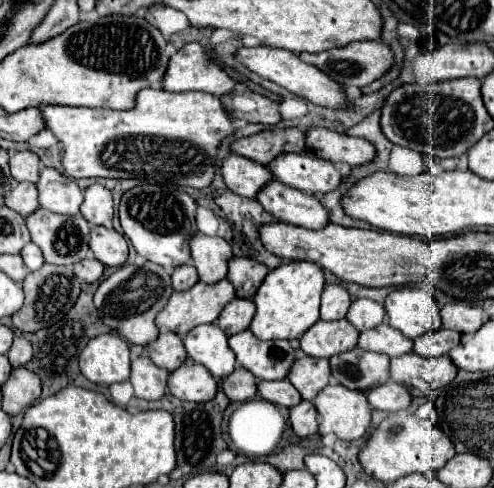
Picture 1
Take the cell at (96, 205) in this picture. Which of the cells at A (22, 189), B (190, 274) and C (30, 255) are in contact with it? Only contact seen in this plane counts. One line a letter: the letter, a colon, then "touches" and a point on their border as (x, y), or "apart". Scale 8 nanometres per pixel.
A: apart
B: apart
C: apart

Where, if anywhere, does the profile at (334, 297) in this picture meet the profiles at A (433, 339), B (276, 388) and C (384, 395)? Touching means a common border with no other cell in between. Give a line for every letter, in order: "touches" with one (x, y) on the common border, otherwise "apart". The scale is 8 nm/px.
A: apart
B: apart
C: apart

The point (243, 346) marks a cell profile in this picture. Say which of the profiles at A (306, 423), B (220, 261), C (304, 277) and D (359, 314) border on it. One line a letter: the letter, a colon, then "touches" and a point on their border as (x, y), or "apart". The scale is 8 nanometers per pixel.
A: apart
B: apart
C: touches (266, 340)
D: apart

